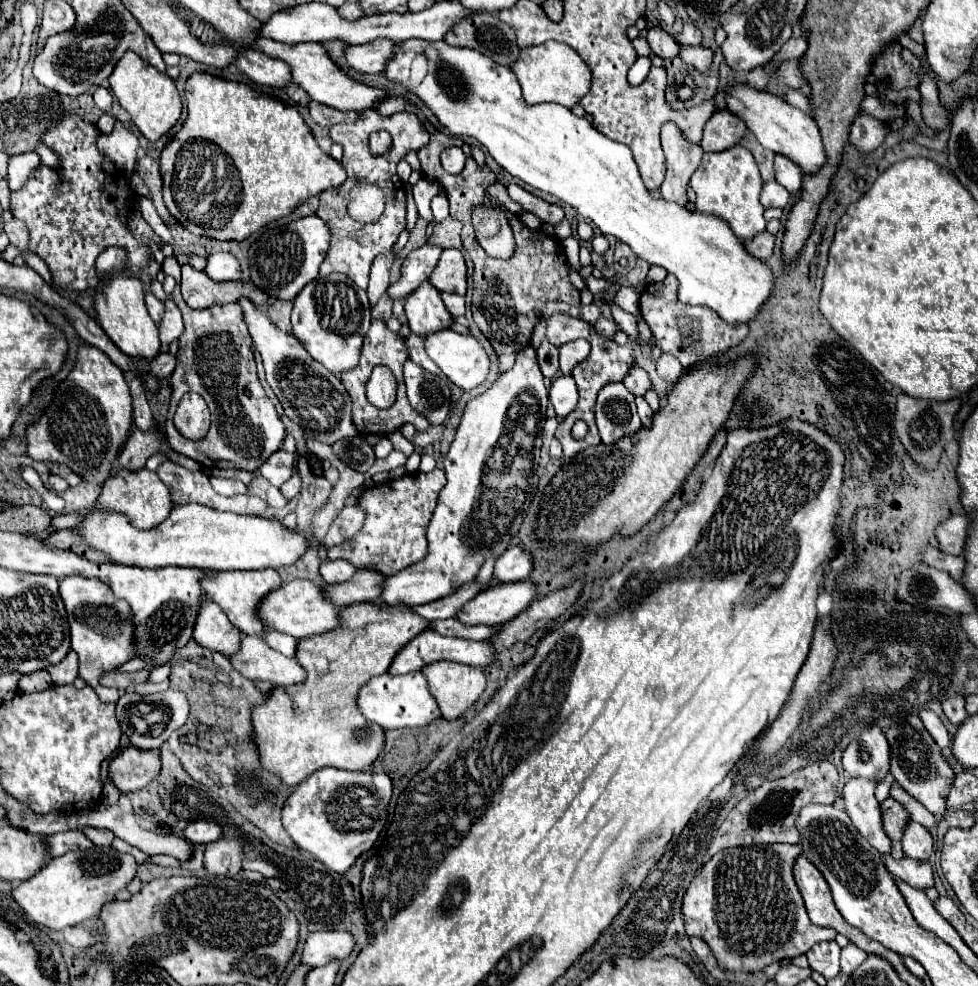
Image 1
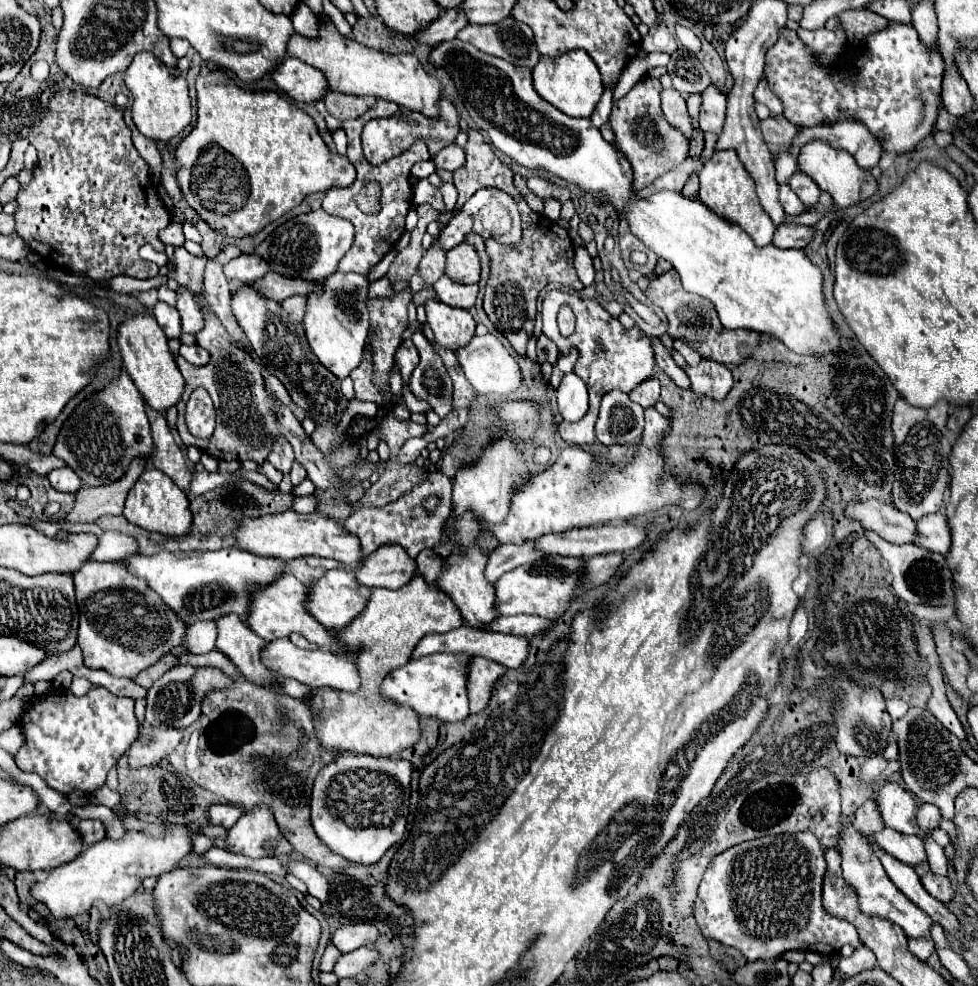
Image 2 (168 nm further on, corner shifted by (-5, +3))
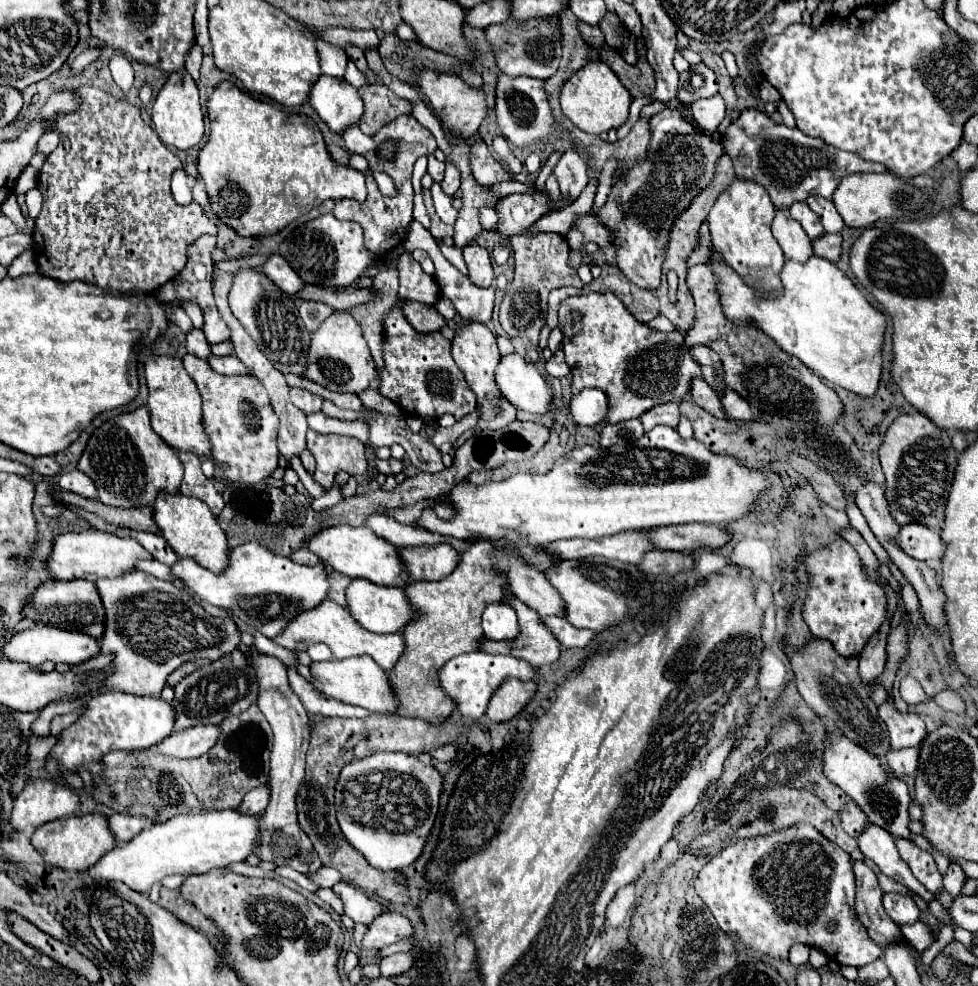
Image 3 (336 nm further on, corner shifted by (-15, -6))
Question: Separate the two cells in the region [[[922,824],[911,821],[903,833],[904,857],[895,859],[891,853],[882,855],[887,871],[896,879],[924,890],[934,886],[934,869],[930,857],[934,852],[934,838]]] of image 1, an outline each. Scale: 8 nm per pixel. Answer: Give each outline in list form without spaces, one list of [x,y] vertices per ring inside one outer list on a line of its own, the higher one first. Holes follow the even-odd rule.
[[[915,821],[907,825],[902,839],[904,856],[919,861],[930,861],[935,841],[927,829]]]
[[[891,853],[882,855],[882,859],[893,877],[903,880],[913,888],[925,891],[926,888],[934,886],[934,869],[930,861],[919,861],[908,856],[895,859]]]

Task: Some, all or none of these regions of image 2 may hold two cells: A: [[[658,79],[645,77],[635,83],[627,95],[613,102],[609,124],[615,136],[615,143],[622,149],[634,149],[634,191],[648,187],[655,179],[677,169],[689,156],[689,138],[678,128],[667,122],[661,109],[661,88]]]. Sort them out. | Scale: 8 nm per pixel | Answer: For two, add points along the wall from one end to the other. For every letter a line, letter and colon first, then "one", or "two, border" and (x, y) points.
A: one

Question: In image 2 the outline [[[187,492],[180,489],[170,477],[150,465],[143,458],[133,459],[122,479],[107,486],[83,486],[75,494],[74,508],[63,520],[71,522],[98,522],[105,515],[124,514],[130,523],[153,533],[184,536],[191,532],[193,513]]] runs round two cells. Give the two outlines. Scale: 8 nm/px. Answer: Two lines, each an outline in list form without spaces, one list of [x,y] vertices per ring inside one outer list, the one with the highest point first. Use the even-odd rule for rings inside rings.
[[[136,458],[131,462],[128,472],[115,483],[98,487],[83,486],[75,494],[74,508],[65,515],[63,520],[98,522],[105,515],[123,514],[128,492],[147,465],[149,465],[148,461]]]
[[[149,464],[128,492],[123,514],[130,523],[143,527],[147,531],[167,536],[184,536],[191,532],[193,513],[190,503],[187,492],[180,489],[162,471]]]

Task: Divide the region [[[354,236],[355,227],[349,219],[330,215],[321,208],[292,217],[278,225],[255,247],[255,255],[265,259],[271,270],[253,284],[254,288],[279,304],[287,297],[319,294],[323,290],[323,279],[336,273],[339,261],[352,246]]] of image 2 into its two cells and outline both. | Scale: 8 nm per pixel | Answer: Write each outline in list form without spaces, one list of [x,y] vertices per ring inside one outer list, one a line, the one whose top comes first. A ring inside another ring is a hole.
[[[324,209],[311,210],[296,215],[278,225],[270,235],[255,247],[255,255],[265,259],[275,274],[286,278],[301,278],[311,282],[323,282],[336,273],[339,261],[350,250],[355,236],[355,227],[349,219],[330,215]]]
[[[272,270],[263,279],[258,279],[253,286],[263,293],[267,299],[272,299],[279,304],[285,301],[287,297],[307,296],[311,293],[319,294],[323,290],[323,282],[286,278],[283,275],[275,274]]]

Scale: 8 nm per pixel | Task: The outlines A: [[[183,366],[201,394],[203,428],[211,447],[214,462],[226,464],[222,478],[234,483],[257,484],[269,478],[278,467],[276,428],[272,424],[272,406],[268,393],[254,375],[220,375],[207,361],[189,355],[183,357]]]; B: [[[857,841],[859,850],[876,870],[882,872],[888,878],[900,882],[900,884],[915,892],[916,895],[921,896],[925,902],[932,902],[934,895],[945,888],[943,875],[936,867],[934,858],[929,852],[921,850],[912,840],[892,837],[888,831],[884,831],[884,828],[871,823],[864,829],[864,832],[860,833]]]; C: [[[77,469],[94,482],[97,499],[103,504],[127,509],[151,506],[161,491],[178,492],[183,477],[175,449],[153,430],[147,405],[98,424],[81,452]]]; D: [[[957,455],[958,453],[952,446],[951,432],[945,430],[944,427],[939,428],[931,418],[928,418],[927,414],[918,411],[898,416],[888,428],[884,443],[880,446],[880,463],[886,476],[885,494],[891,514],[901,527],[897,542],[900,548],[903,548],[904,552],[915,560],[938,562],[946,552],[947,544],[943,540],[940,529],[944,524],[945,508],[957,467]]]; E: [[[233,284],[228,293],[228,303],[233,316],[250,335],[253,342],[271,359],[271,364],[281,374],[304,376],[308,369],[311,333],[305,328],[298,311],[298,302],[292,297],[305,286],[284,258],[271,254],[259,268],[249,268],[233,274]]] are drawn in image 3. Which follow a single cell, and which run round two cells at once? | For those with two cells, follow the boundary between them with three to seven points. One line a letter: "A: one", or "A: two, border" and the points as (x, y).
A: one
B: two, border (895, 837), (893, 842), (899, 856), (908, 866), (911, 873), (933, 895)
C: one
D: two, border (901, 527), (914, 522), (939, 530)
E: two, border (259, 268), (266, 277), (290, 297)

